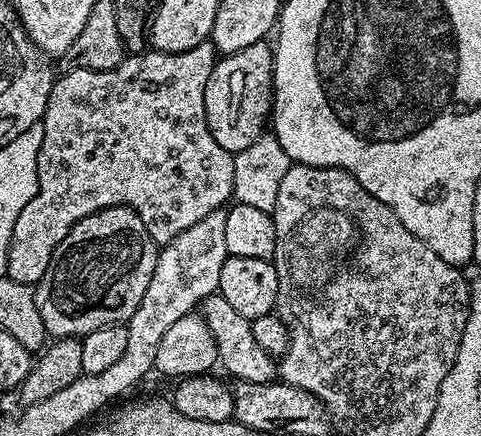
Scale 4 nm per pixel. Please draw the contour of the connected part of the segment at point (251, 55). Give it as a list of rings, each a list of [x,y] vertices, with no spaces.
[[[268,40],[251,43],[251,47],[243,47],[243,51],[226,53],[211,71],[211,79],[207,79],[207,91],[203,95],[207,127],[211,135],[215,135],[215,143],[223,147],[223,151],[236,154],[259,139],[266,132],[267,122],[273,108],[273,45]]]

